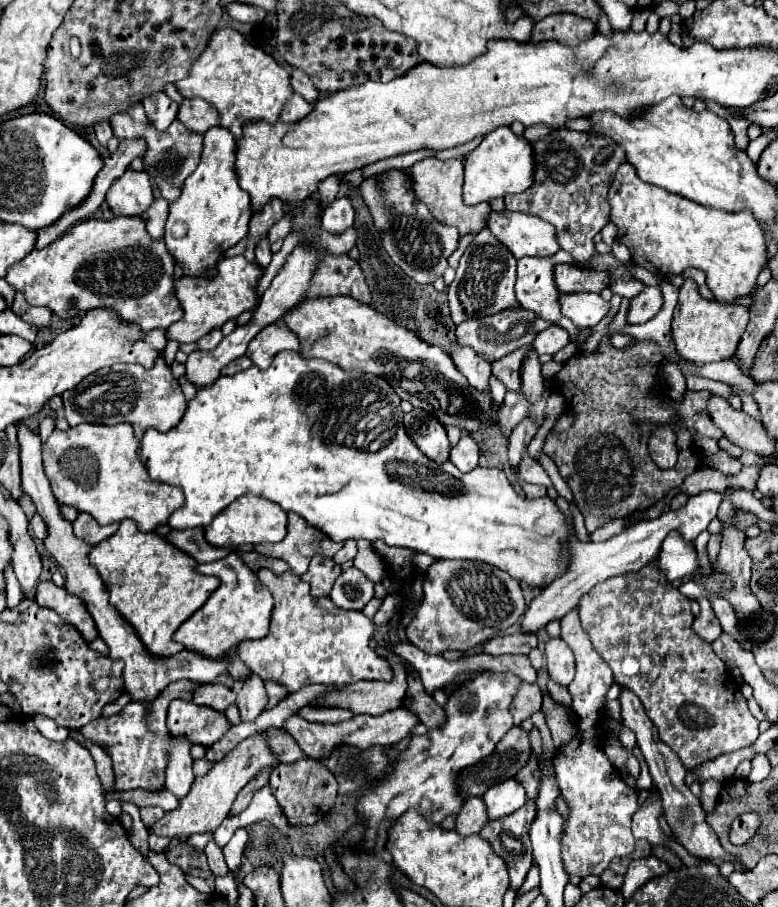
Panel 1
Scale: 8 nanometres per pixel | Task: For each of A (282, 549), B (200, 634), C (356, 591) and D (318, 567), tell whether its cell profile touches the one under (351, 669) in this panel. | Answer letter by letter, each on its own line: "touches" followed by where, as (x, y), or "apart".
A: touches (295, 573)
B: touches (271, 612)
C: touches (340, 606)
D: touches (310, 589)

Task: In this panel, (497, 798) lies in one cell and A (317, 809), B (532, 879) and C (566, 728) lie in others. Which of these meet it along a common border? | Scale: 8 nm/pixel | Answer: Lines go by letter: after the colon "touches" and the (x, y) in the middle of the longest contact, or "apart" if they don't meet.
A: apart
B: apart
C: apart

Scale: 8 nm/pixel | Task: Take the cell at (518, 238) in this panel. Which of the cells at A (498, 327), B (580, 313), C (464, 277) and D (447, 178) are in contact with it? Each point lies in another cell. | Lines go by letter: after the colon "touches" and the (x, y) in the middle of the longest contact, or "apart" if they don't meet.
A: apart
B: apart
C: touches (501, 243)
D: touches (488, 218)

